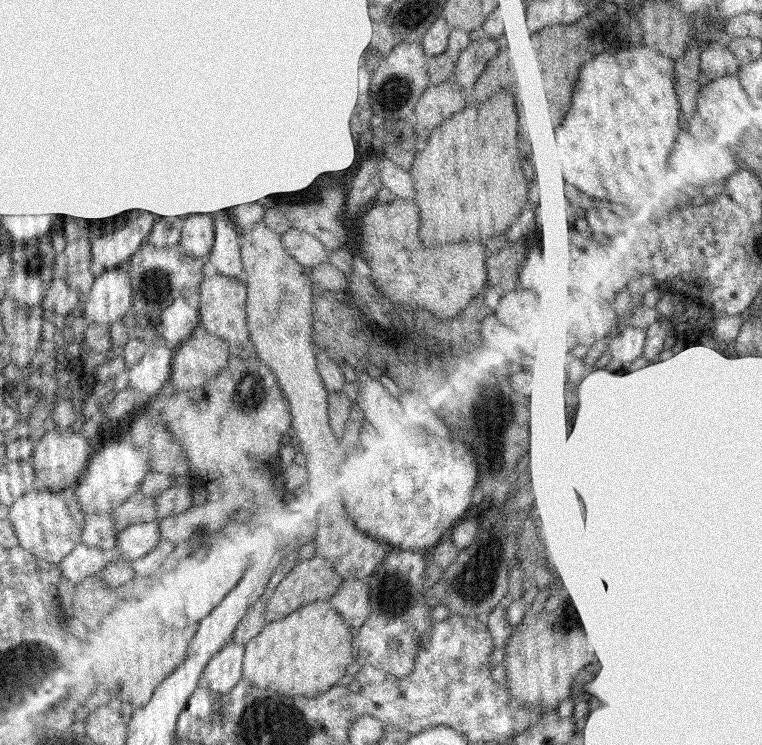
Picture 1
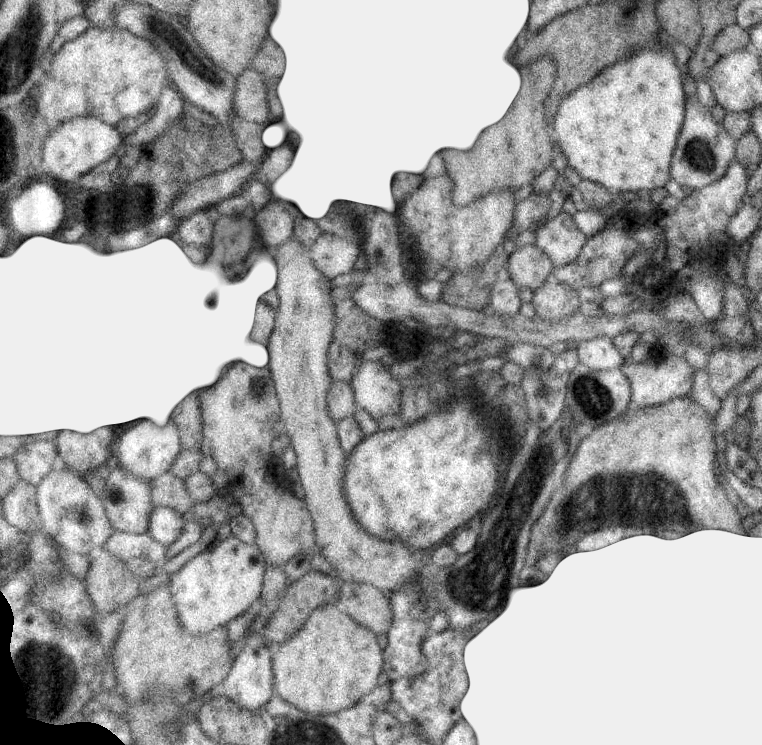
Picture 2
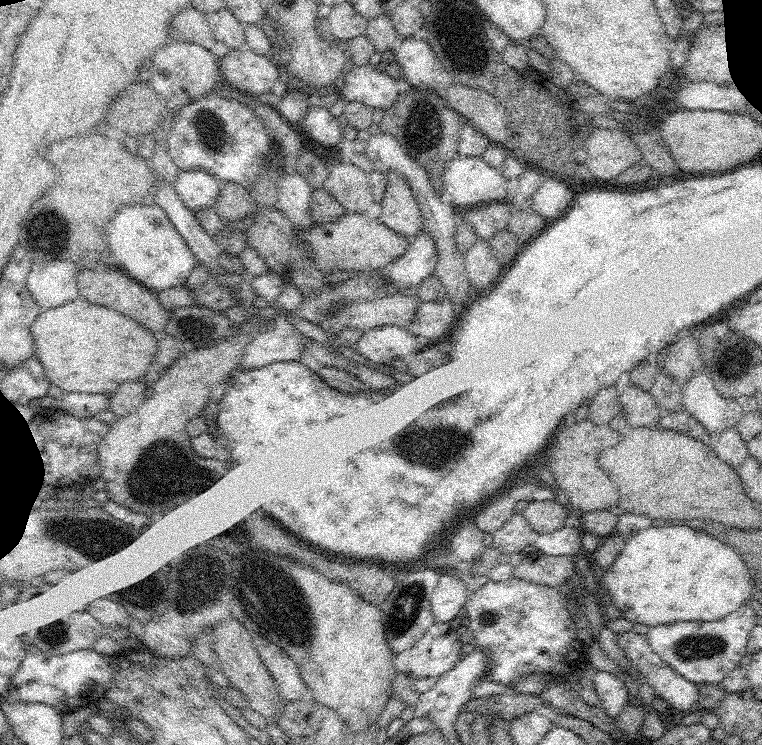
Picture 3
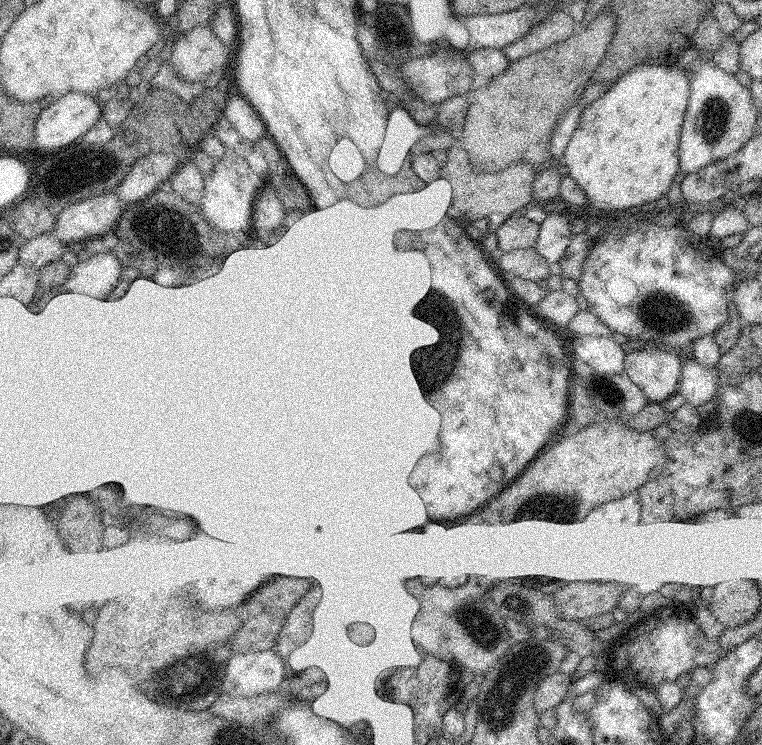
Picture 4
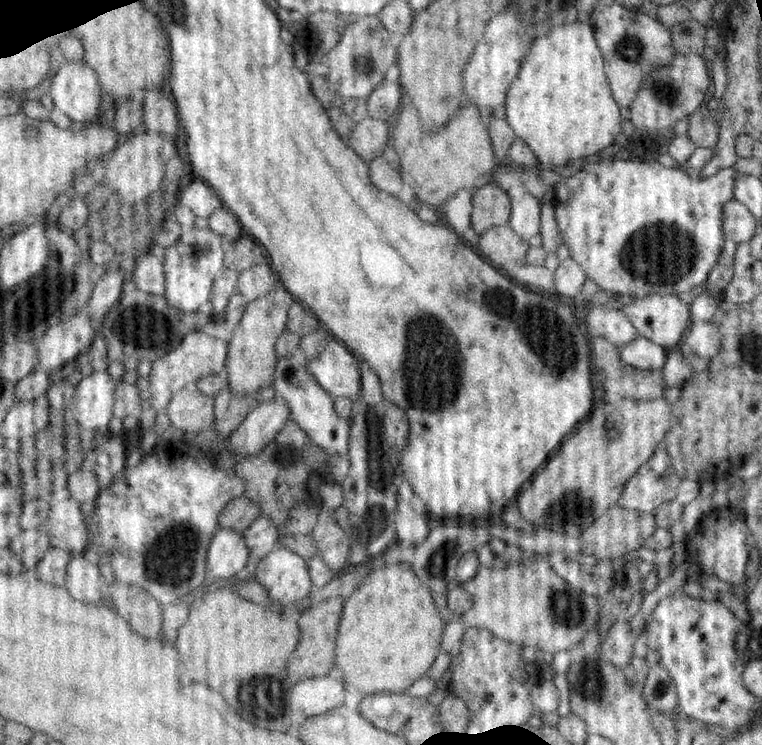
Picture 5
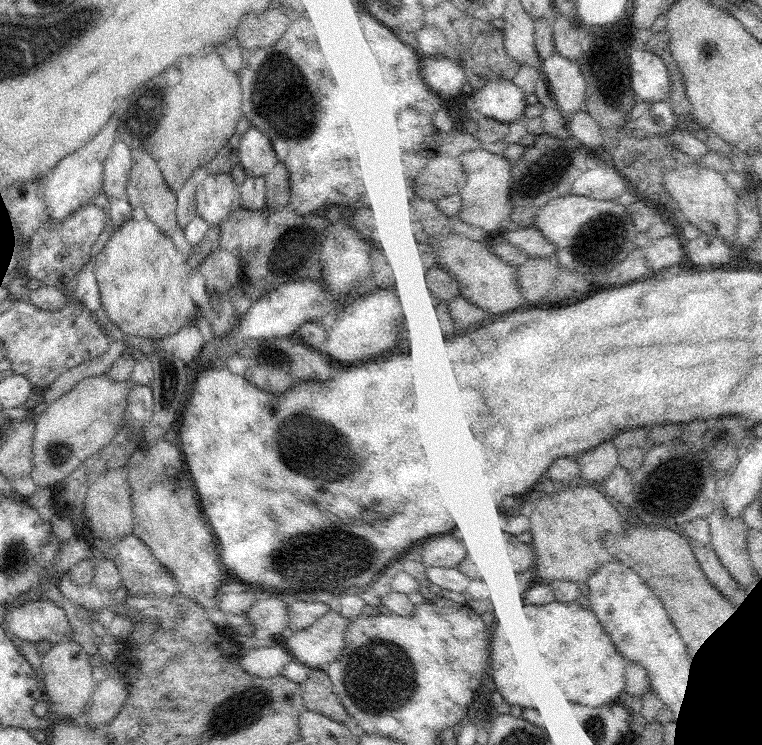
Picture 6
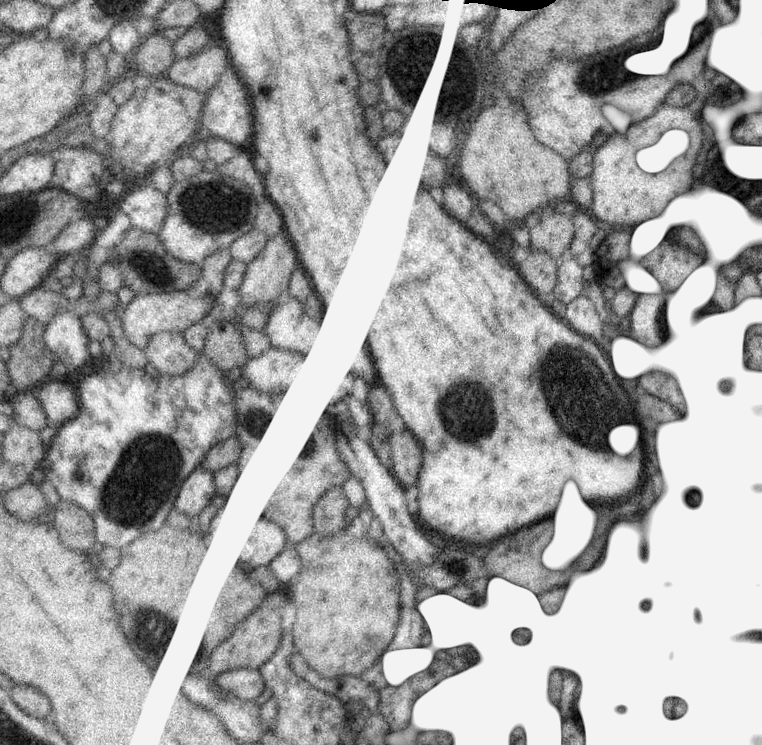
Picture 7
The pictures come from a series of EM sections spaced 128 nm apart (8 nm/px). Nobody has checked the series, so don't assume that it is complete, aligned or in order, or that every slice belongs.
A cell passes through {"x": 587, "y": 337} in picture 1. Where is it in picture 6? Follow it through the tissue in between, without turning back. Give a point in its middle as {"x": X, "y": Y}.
{"x": 443, "y": 552}

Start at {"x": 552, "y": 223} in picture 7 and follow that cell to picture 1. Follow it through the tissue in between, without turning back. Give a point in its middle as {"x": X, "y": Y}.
{"x": 520, "y": 310}

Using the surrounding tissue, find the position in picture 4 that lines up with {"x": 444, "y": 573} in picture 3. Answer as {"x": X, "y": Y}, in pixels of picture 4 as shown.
{"x": 568, "y": 343}

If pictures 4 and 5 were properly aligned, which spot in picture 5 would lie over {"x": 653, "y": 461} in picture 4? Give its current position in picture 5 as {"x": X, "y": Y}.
{"x": 677, "y": 412}

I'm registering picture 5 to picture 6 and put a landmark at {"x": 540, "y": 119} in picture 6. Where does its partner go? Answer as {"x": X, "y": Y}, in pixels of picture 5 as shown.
{"x": 94, "y": 360}

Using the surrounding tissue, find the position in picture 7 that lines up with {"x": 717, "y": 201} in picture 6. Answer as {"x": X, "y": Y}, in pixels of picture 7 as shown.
{"x": 168, "y": 106}

